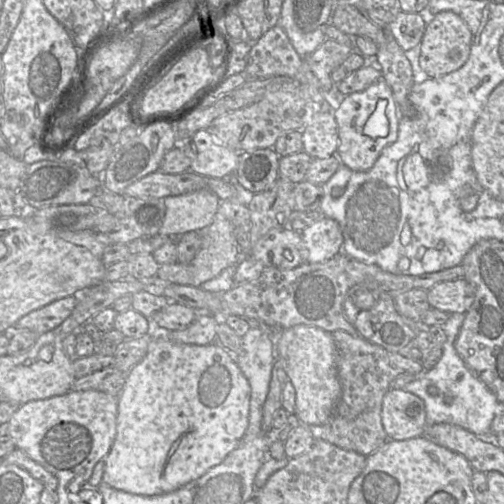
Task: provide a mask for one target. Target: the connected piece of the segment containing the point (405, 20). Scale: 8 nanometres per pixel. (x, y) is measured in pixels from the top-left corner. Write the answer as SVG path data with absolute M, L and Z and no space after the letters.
M395 11L395 17L389 23L388 31L398 45L407 51L421 42L426 25L419 13Z

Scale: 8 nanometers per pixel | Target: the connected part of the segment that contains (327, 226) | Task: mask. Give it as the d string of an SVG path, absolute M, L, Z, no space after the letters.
M328 217L315 222L301 232L308 252L305 263L325 262L342 253L343 234L339 224Z

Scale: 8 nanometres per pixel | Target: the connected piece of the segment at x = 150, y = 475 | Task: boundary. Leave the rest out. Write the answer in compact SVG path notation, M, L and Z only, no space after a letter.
M165 334L160 337L155 337L149 345L146 356L133 366L126 375L126 382L118 397L116 437L109 453L105 457L102 482L124 492L143 496L154 496L172 492L201 477L209 469L220 464L241 441L248 426L249 401L249 383L237 366L234 356L221 345L218 343L210 343L207 345L174 343L170 341Z

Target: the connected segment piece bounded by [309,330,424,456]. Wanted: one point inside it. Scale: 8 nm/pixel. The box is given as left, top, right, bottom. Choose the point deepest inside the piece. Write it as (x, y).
(365, 370)

